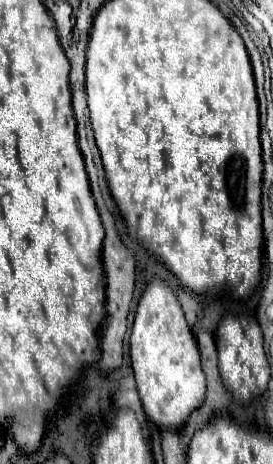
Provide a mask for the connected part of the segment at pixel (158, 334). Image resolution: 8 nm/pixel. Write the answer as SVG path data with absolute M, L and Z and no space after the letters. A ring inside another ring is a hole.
M151 279L139 299L137 313L135 313L135 323L131 329L131 339L129 339L129 351L131 351L131 365L137 381L137 391L143 403L143 409L149 417L159 427L181 427L181 423L187 421L189 413L201 405L201 397L205 397L205 375L201 369L201 355L195 343L195 337L185 321L181 303L175 295L175 291L161 279Z

